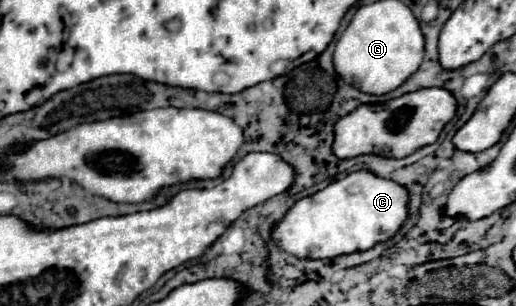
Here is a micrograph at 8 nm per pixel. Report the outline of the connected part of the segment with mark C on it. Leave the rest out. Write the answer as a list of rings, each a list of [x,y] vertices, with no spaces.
[[[351,172],[343,180],[297,200],[285,216],[271,228],[273,242],[297,258],[335,258],[359,250],[369,250],[377,242],[389,240],[407,218],[407,190],[371,172]]]

